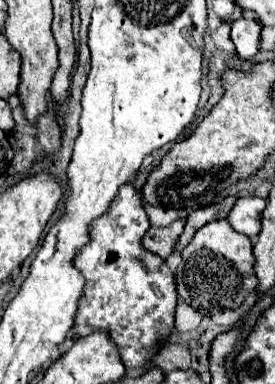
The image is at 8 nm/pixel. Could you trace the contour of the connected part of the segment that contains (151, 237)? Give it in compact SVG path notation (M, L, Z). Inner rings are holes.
M182 219L172 221L172 225L168 225L168 227L150 227L142 239L142 245L144 245L144 249L166 259L168 255L174 253L178 237L182 235L182 229L184 229Z

